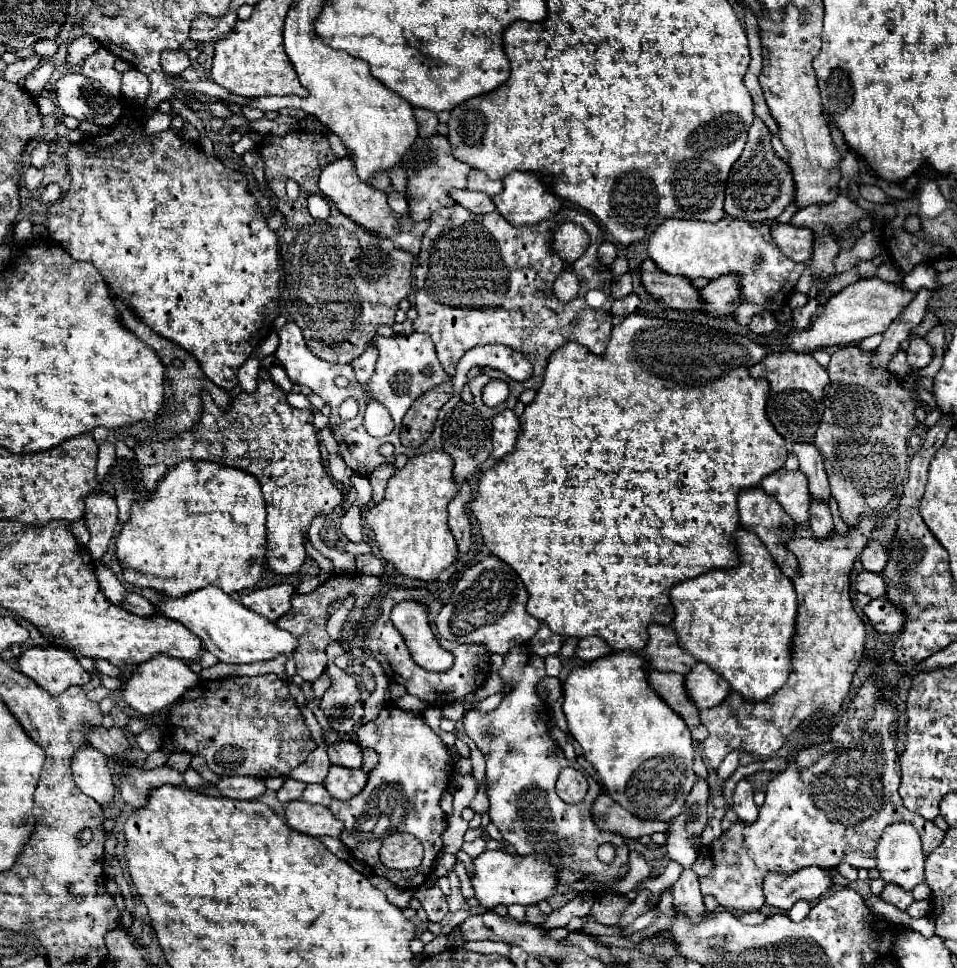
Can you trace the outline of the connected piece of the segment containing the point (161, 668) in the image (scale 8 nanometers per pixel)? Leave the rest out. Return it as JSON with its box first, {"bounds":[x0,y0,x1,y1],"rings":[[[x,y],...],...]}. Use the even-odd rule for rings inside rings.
{"bounds":[124,656,200,716],"rings":[[[154,656],[132,672],[132,676],[128,678],[128,682],[124,686],[124,700],[128,706],[138,710],[142,716],[148,716],[148,714],[162,710],[164,706],[174,704],[174,700],[178,700],[178,696],[182,696],[182,692],[188,692],[190,688],[194,688],[194,684],[198,684],[198,680],[200,680],[200,676],[194,674],[184,660],[178,660],[172,656]]]}

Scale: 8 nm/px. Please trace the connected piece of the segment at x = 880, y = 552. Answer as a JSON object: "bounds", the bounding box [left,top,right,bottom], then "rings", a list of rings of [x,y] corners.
{"bounds":[860,540,888,572],"rings":[[[876,540],[870,542],[860,556],[862,568],[870,572],[882,572],[882,568],[886,566],[886,560],[888,560],[888,550],[882,546],[882,542],[876,542]]]}

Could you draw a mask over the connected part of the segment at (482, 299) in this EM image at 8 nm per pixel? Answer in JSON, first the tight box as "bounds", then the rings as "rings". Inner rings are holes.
{"bounds":[414,206,612,418],"rings":[[[462,206],[440,208],[430,216],[430,226],[416,258],[414,308],[418,310],[418,318],[414,322],[414,330],[424,332],[434,340],[438,360],[442,368],[450,372],[454,372],[464,352],[480,344],[510,346],[522,352],[534,366],[532,376],[524,382],[504,376],[510,386],[510,396],[496,408],[480,406],[480,386],[476,386],[474,406],[484,418],[494,418],[502,410],[514,410],[522,390],[538,390],[542,386],[544,366],[548,364],[550,354],[562,344],[574,340],[594,354],[602,354],[606,350],[612,332],[612,296],[606,296],[606,302],[600,308],[584,304],[584,290],[600,288],[604,294],[610,294],[612,272],[600,266],[596,256],[602,236],[602,226],[588,212],[578,208],[562,208],[552,220],[520,228],[506,222],[500,212],[474,214]],[[562,212],[570,212],[570,222],[586,226],[586,232],[592,236],[590,248],[572,264],[566,264],[552,248],[556,226],[566,220]],[[564,268],[572,268],[582,286],[582,292],[570,302],[560,302],[552,290],[554,280]]]}

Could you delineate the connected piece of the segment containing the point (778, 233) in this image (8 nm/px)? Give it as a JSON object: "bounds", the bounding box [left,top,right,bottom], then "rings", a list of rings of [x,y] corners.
{"bounds":[772,224,814,264],"rings":[[[774,224],[772,236],[776,246],[794,262],[808,264],[814,254],[814,232],[808,228],[794,228],[790,224]]]}

